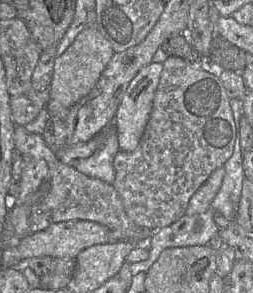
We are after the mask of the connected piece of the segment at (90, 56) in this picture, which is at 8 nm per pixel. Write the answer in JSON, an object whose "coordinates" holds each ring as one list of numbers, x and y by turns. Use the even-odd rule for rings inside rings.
{"coordinates":[[85,27,66,51,57,56,54,61,53,77,48,87,50,99,46,106,49,116,56,116,65,120,69,110,95,87,115,53,118,52,113,50,110,41,102,35,97,27]]}

